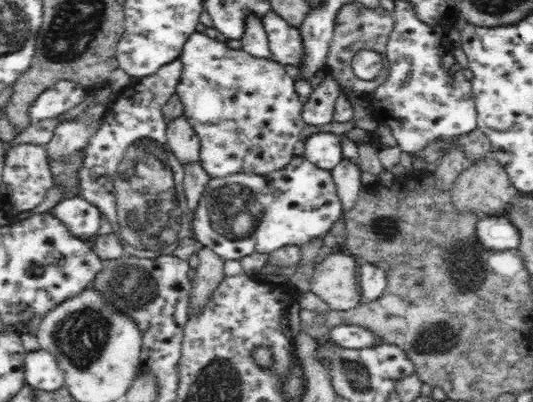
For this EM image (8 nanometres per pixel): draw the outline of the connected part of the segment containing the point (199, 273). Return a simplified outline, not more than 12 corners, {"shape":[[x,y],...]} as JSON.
{"shape":[[201,246],[189,310],[224,280],[225,260]]}

